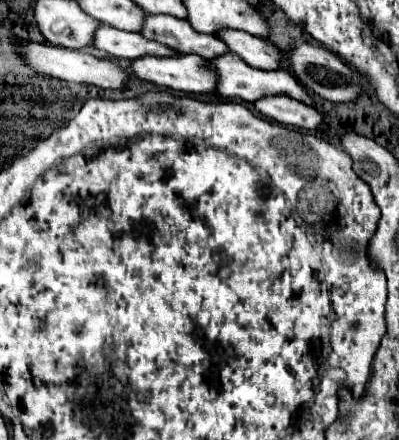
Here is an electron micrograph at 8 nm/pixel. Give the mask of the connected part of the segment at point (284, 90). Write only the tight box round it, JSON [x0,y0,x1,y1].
[208,53,320,111]

